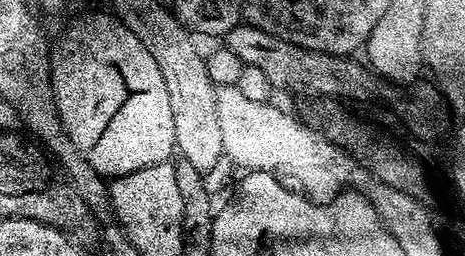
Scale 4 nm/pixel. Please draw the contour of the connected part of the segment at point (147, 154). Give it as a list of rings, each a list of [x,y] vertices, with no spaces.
[[[81,16],[61,37],[57,44],[52,45],[49,57],[49,81],[53,84],[53,101],[57,107],[57,113],[61,119],[61,125],[65,127],[65,132],[71,138],[75,150],[101,177],[116,178],[126,176],[135,170],[143,170],[147,166],[166,163],[170,159],[169,155],[174,155],[177,143],[175,142],[175,122],[171,118],[171,101],[167,98],[167,86],[163,82],[163,74],[159,74],[159,65],[155,63],[155,58],[151,58],[151,53],[147,51],[147,46],[127,30],[127,26],[120,20],[109,16]]]

